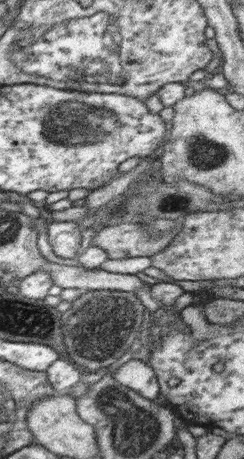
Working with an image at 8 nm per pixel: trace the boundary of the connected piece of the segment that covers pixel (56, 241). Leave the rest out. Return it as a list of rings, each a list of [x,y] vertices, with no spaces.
[[[49,221],[47,233],[52,252],[60,258],[75,258],[80,248],[83,228],[72,221]]]

